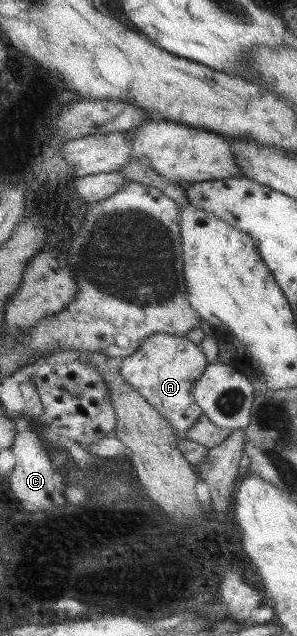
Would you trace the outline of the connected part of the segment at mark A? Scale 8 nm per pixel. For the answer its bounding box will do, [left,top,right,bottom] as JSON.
[120,333,208,438]

